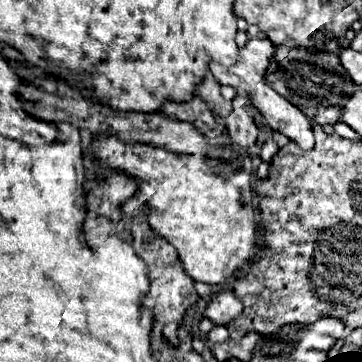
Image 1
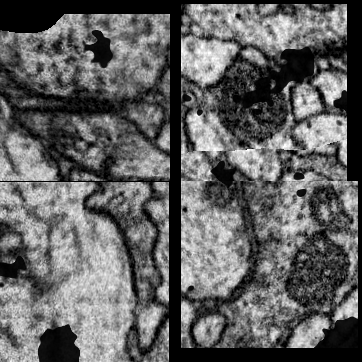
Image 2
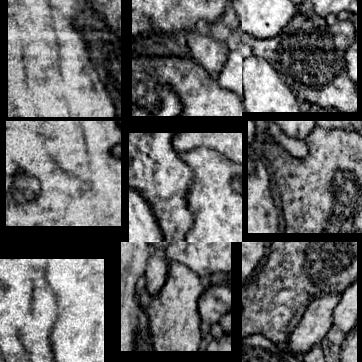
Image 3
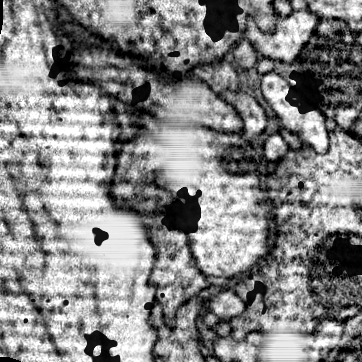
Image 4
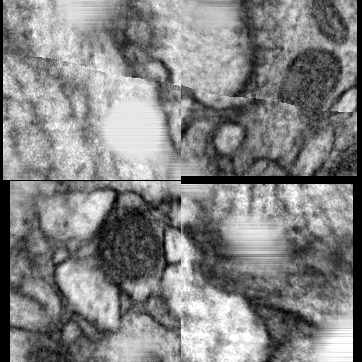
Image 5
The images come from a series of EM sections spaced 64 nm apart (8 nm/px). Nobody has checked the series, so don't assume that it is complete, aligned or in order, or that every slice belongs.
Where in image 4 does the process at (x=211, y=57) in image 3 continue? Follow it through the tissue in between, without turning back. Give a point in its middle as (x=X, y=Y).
(x=221, y=77)

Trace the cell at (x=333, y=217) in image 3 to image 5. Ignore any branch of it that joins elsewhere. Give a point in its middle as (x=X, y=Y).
(x=311, y=42)

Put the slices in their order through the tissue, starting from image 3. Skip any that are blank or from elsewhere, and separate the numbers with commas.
3, 2, 5, 4, 1

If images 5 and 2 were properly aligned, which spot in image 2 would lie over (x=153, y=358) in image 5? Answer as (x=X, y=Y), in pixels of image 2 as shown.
(x=329, y=194)

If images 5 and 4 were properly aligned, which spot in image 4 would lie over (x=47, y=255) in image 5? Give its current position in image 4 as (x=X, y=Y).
(x=252, y=59)

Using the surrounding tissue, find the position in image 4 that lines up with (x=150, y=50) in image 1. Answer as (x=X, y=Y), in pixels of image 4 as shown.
(x=183, y=17)

